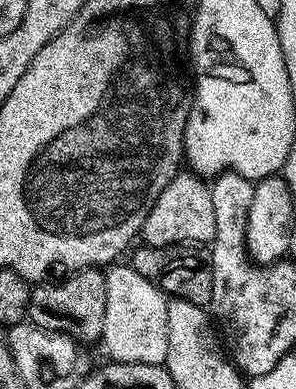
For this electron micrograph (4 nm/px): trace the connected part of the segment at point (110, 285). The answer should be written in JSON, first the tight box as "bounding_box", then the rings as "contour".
{"bounding_box":[101,263,169,364],"contour":[[[115,263],[106,270],[105,279],[105,327],[101,345],[107,348],[107,357],[121,363],[164,364],[169,355],[168,296],[151,277],[141,275],[130,264]]]}

